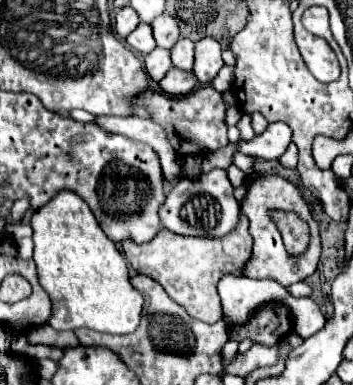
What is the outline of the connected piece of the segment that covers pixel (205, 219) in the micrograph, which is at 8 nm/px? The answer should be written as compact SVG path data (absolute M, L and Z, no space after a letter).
M214 168L196 180L180 180L178 186L166 196L166 202L160 208L160 220L164 228L182 236L222 238L230 234L240 220L240 202L234 198L234 188L226 176L226 170Z

